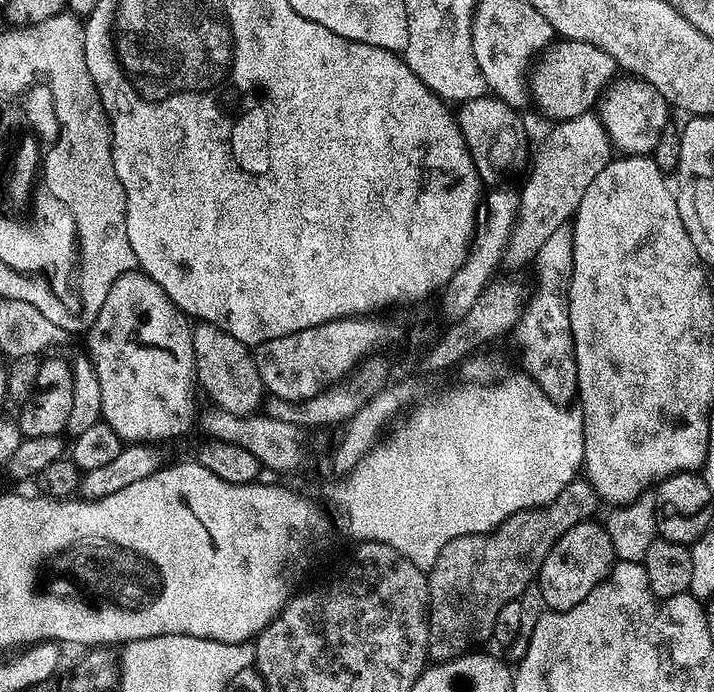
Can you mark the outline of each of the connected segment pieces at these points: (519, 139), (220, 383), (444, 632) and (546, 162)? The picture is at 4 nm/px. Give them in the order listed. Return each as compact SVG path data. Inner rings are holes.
M485 94L473 100L463 101L463 103L459 105L459 108L458 123L460 125L460 132L464 136L468 153L474 162L476 172L480 175L481 181L483 181L485 185L492 184L488 186L503 185L500 183L503 182L504 176L510 175L511 172L518 171L520 167L523 169L530 156L530 148L528 152L528 132L524 129L524 120L519 116L520 112L493 94Z
M197 323L192 330L192 349L196 355L195 383L204 387L205 394L221 408L221 413L243 418L261 407L266 389L249 345L218 330L218 326Z
M577 478L569 482L564 487L562 494L558 494L558 498L554 498L542 508L530 508L527 512L519 512L510 518L506 518L499 526L490 532L485 532L479 536L463 536L462 538L454 538L446 546L442 546L442 550L438 554L438 558L434 562L434 566L427 573L428 577L428 655L433 661L443 662L446 660L455 660L457 656L463 656L473 647L475 640L492 640L492 631L494 630L494 622L497 622L497 615L502 606L505 606L511 600L520 600L524 595L524 591L539 577L540 567L546 558L546 554L550 554L550 550L554 546L554 542L558 542L558 538L562 538L562 534L566 534L566 530L570 530L574 526L591 521L592 516L596 512L596 504L598 505L598 497L596 491L593 490L587 479Z
M584 112L578 118L561 120L551 125L552 129L544 136L540 149L535 149L530 160L530 167L527 169L529 180L525 182L524 189L518 192L518 211L512 225L512 237L508 240L506 253L507 263L524 264L535 261L538 250L546 246L546 238L550 234L560 232L575 217L578 206L582 202L582 194L597 178L597 175L605 169L608 164L606 146L609 145L609 138L600 121L595 120L592 112Z

